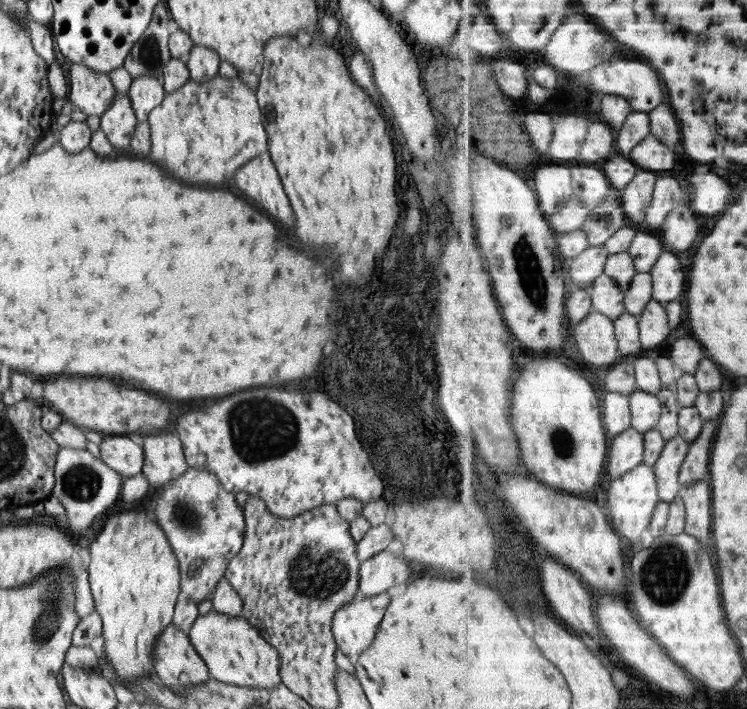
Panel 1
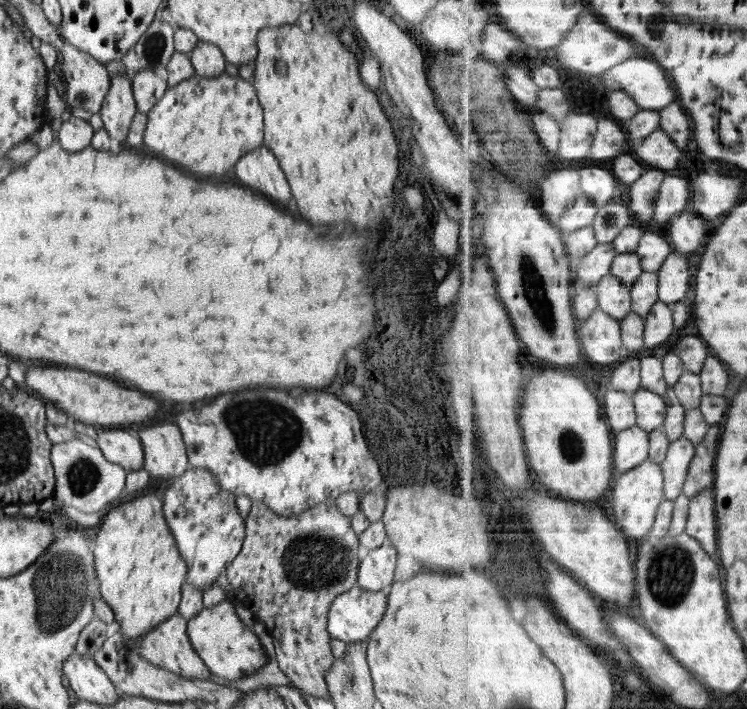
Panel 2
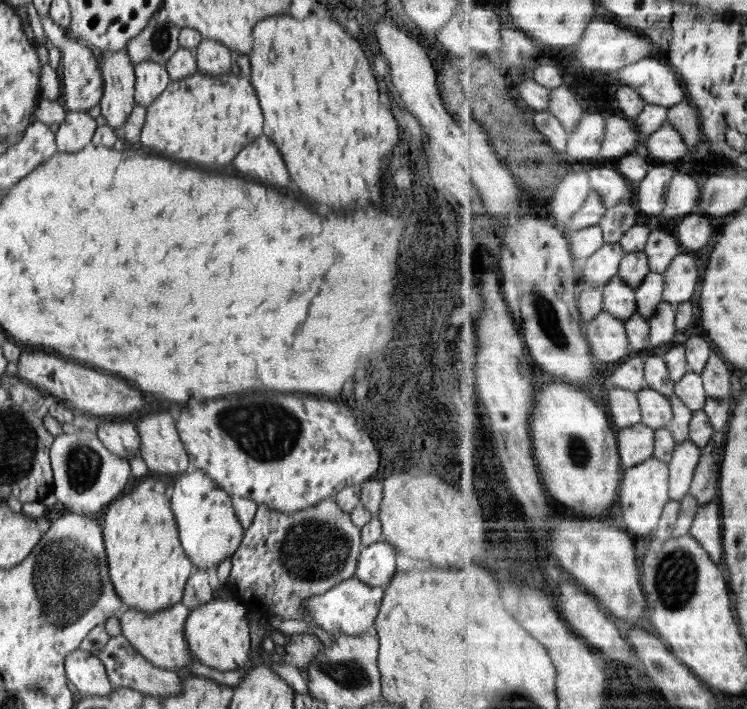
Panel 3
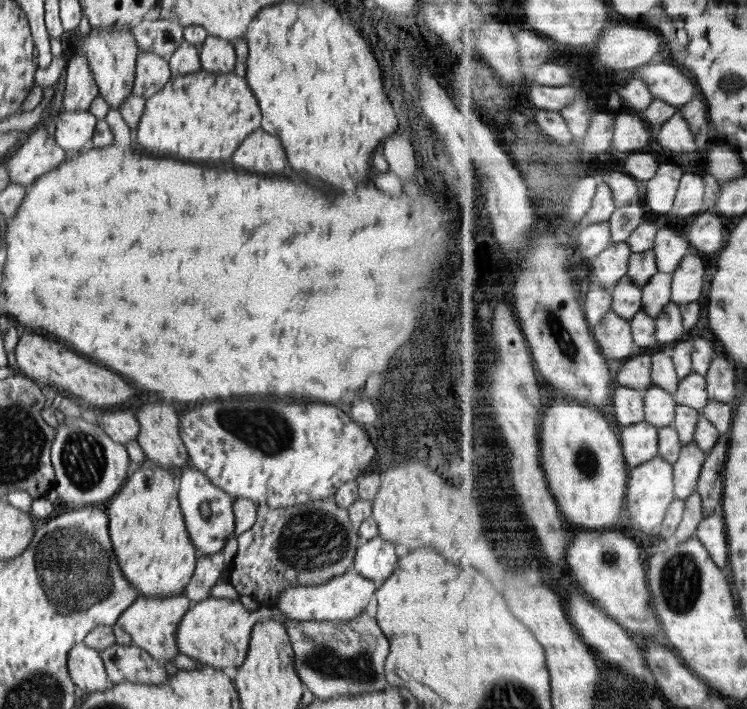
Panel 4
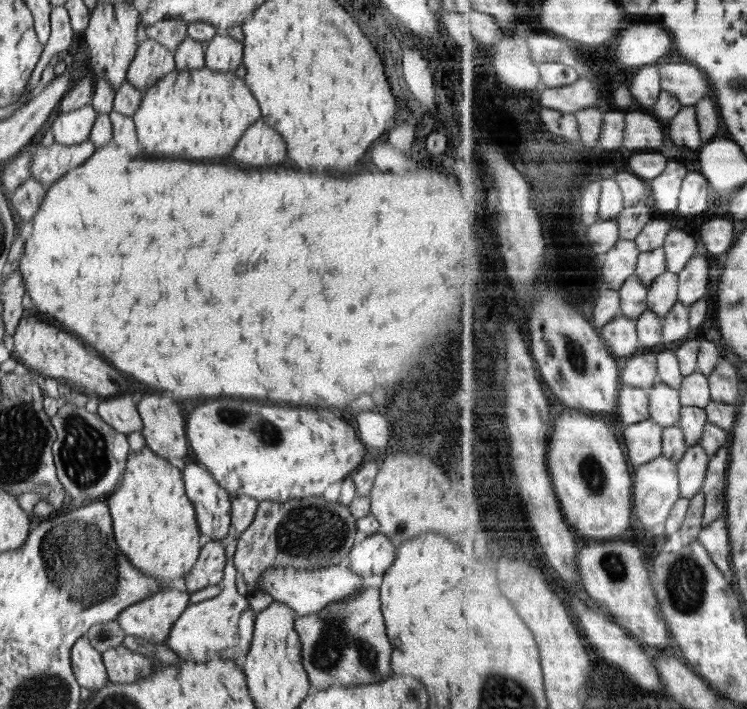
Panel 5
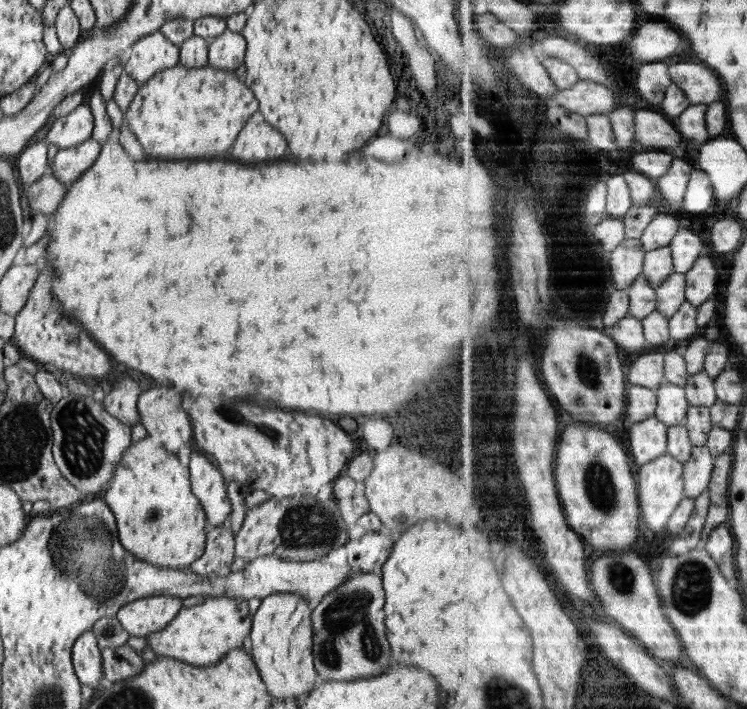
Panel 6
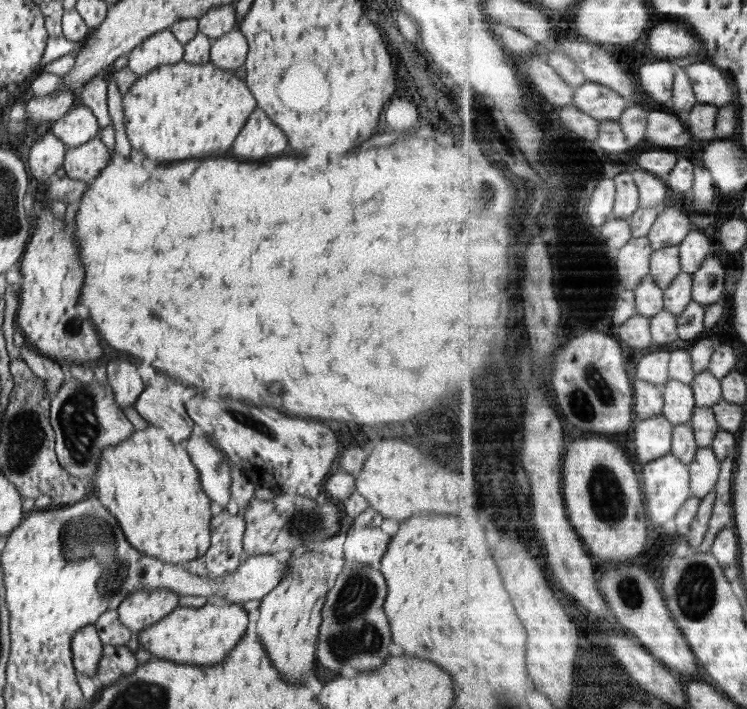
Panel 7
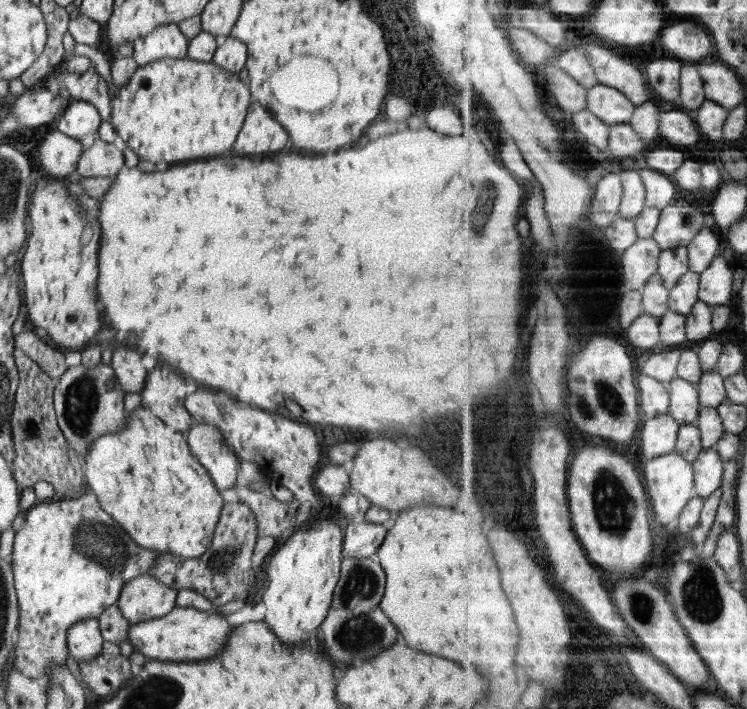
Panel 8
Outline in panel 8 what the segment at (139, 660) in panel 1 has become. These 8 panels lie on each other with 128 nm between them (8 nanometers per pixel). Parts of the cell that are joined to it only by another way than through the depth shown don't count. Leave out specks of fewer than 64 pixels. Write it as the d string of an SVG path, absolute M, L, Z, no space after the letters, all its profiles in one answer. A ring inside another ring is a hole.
M141 404L137 409L127 414L127 425L120 432L102 435L99 439L96 439L93 444L88 447L84 461L83 470L85 472L86 487L93 490L100 506L121 525L130 538L134 542L137 542L138 545L145 549L156 551L158 554L172 553L184 558L196 558L208 550L208 547L213 541L214 530L216 530L222 507L226 503L220 491L212 484L212 478L210 478L208 472L190 452L187 441L184 440L184 434L166 425L164 421L161 421L160 418L152 413L144 404Z

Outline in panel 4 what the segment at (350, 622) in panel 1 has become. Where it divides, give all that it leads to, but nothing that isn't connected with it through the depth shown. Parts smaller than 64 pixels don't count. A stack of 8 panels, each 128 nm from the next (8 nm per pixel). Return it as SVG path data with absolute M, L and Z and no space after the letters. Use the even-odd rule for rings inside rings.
M348 567L344 574L329 578L325 583L312 586L288 587L279 594L275 606L282 610L286 619L294 619L299 621L351 621L353 618L364 614L365 608L370 602L370 598L375 594L375 582L360 576L356 569Z

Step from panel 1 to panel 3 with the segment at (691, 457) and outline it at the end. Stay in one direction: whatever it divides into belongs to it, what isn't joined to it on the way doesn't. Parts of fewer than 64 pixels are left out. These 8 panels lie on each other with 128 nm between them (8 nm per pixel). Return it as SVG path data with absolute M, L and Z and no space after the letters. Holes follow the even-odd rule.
M717 431L713 441L703 447L703 460L700 463L692 493L703 505L720 501L720 484L723 478L723 464L726 460L728 431Z

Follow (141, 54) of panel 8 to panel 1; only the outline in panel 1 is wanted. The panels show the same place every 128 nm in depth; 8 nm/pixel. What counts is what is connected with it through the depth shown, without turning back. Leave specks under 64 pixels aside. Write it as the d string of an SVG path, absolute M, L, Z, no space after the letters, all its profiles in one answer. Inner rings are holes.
M133 77L129 91L132 108L137 120L147 121L149 114L158 106L165 97L163 83L154 77Z

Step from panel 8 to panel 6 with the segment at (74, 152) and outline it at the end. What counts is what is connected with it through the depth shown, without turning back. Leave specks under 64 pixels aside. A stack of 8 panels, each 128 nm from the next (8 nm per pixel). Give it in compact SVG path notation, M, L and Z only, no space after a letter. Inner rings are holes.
M40 142L24 149L18 156L17 176L20 187L36 182L44 173L48 172L48 144Z

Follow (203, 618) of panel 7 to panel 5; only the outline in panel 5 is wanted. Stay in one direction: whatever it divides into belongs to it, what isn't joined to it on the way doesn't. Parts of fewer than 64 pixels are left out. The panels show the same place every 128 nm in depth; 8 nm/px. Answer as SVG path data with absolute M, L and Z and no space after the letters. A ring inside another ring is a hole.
M234 529L229 530L227 537L224 538L226 566L224 566L220 594L186 607L172 625L164 642L182 660L204 663L214 659L228 659L240 664L247 658L253 637L255 617L246 596L240 595L236 591L237 570L233 558L237 541L234 538Z

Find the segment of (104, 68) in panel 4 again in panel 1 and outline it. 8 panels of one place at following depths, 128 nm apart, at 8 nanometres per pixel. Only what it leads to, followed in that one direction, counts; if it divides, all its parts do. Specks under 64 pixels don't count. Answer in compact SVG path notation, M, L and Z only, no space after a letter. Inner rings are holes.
M116 93L100 117L100 129L114 150L130 145L138 120L128 94Z

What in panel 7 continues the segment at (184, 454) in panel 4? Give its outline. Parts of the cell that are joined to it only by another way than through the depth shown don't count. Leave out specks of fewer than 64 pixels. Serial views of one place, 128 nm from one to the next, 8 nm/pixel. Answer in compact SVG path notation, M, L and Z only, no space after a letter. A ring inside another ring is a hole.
M158 376L150 380L136 400L135 409L150 424L159 426L175 442L184 443L194 430L194 422L182 400L184 388L174 378Z

